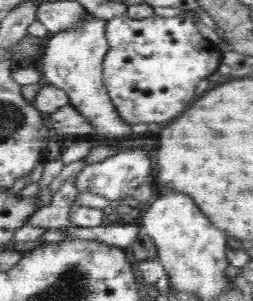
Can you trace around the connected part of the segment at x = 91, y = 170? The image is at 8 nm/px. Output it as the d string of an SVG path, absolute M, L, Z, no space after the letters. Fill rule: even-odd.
M131 148L130 151L118 151L115 155L94 163L86 165L86 168L73 177L78 189L84 193L96 193L109 199L111 202L115 199L122 199L130 194L138 186L149 184L148 177L152 177L152 159L144 148Z

